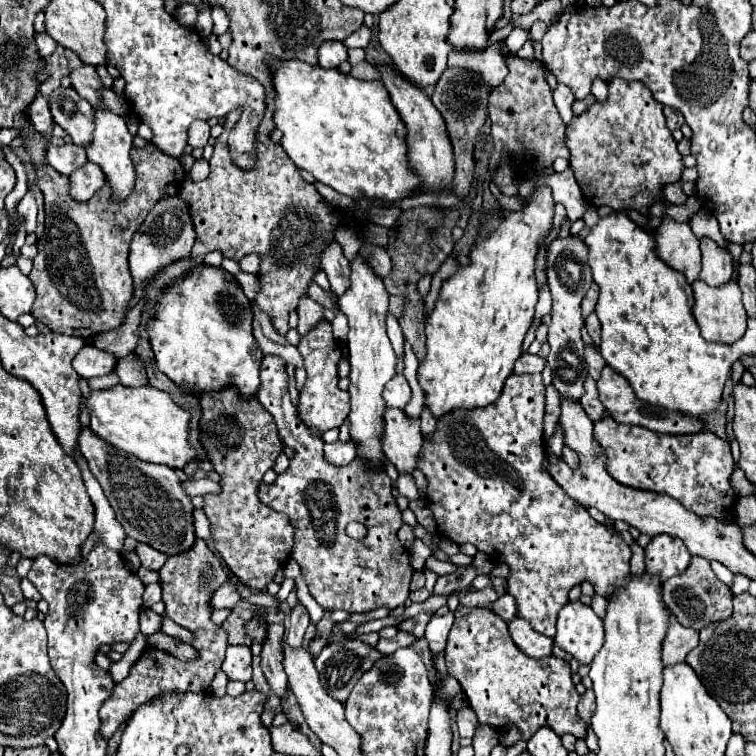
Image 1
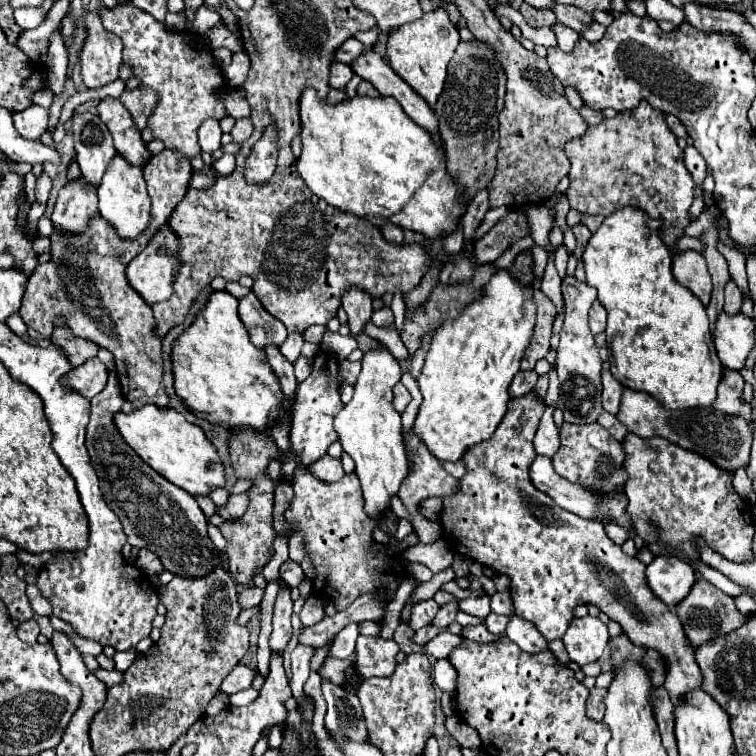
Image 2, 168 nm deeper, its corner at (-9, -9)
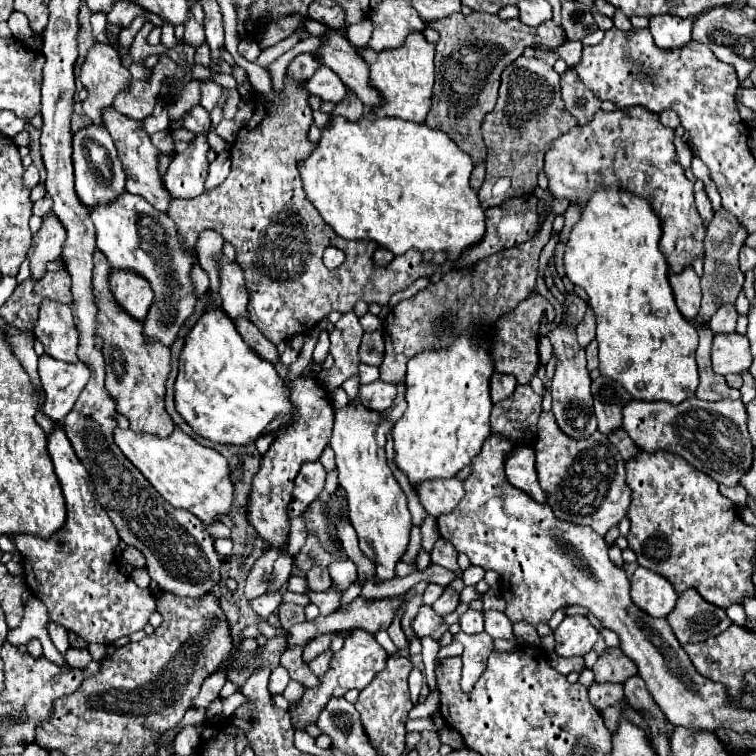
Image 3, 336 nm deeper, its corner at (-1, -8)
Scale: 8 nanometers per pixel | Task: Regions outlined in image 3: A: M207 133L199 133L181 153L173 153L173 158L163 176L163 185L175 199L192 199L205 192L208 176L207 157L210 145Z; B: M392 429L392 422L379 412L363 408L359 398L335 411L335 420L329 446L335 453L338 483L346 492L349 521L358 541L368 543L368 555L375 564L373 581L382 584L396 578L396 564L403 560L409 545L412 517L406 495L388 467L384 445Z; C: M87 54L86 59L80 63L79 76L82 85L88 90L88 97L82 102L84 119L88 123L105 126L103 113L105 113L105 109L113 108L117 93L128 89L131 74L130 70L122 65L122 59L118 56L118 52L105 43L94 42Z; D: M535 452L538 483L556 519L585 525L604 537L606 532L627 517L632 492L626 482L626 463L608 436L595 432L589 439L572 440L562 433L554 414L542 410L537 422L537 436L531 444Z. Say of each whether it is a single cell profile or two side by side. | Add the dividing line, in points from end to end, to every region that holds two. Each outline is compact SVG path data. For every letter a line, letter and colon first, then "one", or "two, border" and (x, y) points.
A: one
B: one
C: one
D: one

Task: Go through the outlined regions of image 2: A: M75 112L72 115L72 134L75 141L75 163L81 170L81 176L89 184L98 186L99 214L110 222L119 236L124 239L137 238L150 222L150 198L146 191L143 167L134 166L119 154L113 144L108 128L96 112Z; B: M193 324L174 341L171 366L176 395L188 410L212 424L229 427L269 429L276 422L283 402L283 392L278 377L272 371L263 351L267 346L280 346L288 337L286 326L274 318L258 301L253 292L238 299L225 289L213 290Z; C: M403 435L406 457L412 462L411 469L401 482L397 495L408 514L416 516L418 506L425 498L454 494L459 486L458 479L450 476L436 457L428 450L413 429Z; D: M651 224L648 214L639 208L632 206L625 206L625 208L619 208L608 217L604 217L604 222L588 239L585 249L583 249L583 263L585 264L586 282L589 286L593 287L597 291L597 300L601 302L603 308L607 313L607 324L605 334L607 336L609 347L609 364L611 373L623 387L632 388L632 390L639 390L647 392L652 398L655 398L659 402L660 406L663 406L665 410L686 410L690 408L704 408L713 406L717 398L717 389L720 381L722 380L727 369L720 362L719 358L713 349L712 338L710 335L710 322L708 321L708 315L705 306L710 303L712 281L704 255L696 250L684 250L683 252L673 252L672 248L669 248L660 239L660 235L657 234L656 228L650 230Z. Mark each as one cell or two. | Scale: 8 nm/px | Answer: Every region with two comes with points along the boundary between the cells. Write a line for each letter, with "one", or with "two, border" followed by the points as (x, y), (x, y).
A: two, border (117, 153), (106, 163), (98, 185)
B: two, border (239, 299), (237, 306), (238, 316), (245, 327), (249, 339), (263, 350)
C: one
D: two, border (674, 252), (671, 258), (671, 273), (673, 277), (681, 285), (689, 289), (704, 307)

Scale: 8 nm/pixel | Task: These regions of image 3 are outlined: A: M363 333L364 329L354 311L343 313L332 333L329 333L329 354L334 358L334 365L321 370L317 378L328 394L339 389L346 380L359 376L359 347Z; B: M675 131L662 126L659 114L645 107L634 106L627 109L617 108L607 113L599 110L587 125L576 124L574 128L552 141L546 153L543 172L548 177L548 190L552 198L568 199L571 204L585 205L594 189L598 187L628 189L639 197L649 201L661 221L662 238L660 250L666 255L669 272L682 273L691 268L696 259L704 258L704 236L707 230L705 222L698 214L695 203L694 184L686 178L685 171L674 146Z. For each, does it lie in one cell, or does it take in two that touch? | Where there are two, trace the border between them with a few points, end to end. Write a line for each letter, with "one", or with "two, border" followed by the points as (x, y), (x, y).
A: one
B: one

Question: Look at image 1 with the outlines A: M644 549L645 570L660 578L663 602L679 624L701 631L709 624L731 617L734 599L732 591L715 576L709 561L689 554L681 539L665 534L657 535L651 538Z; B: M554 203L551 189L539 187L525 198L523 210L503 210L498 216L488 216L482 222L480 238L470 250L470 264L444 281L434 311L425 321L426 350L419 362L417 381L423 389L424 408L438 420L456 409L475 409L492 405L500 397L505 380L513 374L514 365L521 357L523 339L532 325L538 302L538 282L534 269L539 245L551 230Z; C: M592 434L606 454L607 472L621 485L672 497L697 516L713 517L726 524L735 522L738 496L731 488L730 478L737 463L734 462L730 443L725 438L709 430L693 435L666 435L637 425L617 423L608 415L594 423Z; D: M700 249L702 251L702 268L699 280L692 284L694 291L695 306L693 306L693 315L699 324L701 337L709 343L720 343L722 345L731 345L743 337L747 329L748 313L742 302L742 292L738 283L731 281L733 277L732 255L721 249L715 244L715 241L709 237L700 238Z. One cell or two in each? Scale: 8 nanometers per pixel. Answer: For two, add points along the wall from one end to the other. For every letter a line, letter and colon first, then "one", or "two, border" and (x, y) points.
A: two, border (692, 556), (682, 572), (667, 578), (662, 583)
B: one
C: one
D: two, border (699, 280), (703, 280), (710, 286), (718, 286), (730, 281)

